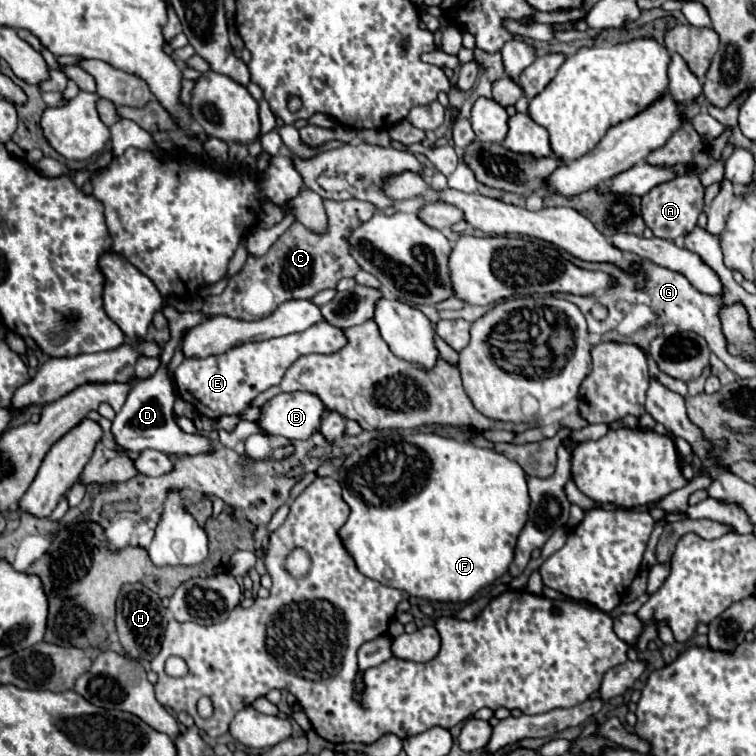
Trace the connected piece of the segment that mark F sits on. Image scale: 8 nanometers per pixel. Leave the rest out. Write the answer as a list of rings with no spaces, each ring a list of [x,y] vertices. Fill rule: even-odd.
[[[400,432],[384,438],[376,438],[368,444],[362,444],[360,454],[350,454],[346,456],[342,468],[340,468],[340,486],[342,486],[342,496],[346,504],[350,506],[350,518],[348,522],[340,528],[340,538],[344,540],[348,552],[352,554],[358,570],[384,584],[390,588],[398,588],[408,592],[410,596],[416,598],[426,598],[434,602],[468,602],[474,598],[482,588],[490,586],[494,580],[498,580],[510,566],[514,558],[514,548],[518,542],[518,534],[522,532],[526,518],[528,518],[528,508],[530,508],[530,496],[528,496],[528,486],[526,486],[526,472],[516,464],[514,460],[508,460],[504,454],[498,454],[490,448],[476,448],[468,442],[456,442],[452,438],[442,438],[436,434],[420,434],[420,432]]]

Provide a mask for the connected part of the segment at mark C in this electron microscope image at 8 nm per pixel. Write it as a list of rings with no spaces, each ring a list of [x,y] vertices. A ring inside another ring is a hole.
[[[356,198],[350,200],[324,200],[324,210],[328,216],[328,230],[324,234],[312,232],[300,222],[292,222],[290,228],[270,246],[264,256],[248,256],[244,268],[228,280],[220,298],[208,300],[202,306],[206,318],[230,316],[238,320],[260,320],[272,314],[282,302],[296,298],[312,298],[326,288],[336,288],[336,284],[346,276],[356,276],[360,264],[350,254],[352,232],[368,222],[374,214],[394,214],[396,208],[376,208],[370,202]]]

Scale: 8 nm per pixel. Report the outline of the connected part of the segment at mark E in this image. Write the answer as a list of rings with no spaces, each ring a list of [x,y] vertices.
[[[328,322],[314,324],[304,332],[270,338],[264,342],[248,342],[236,346],[224,354],[206,356],[206,358],[186,358],[174,370],[174,384],[178,396],[192,404],[198,414],[218,420],[220,416],[238,416],[242,414],[252,400],[268,390],[270,386],[280,384],[284,372],[304,354],[332,354],[344,346],[344,334],[330,326]]]

